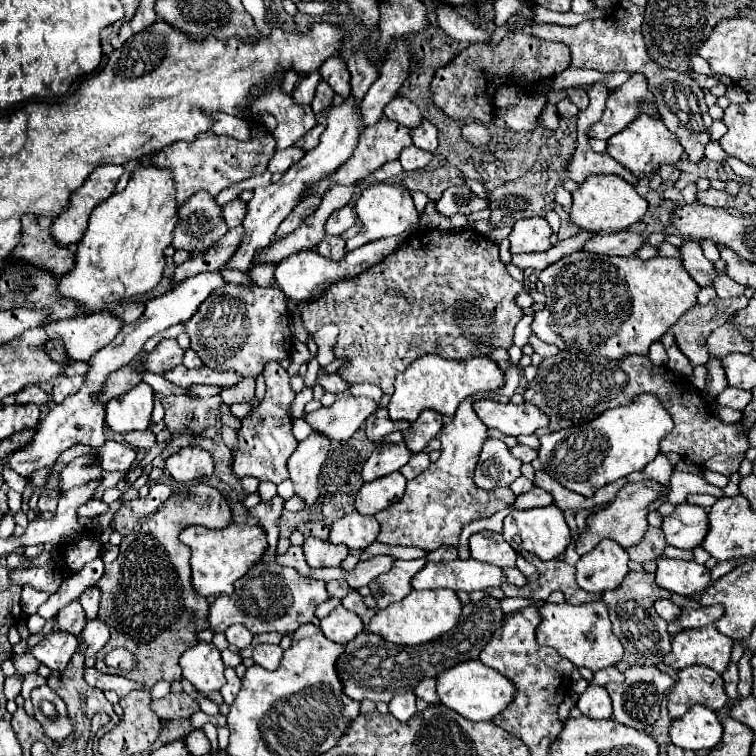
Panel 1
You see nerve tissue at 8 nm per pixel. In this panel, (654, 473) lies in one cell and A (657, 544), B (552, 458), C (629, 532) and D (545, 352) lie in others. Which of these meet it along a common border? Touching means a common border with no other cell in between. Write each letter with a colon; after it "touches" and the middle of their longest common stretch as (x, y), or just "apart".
A: apart
B: touches (643, 467)
C: touches (650, 479)
D: apart

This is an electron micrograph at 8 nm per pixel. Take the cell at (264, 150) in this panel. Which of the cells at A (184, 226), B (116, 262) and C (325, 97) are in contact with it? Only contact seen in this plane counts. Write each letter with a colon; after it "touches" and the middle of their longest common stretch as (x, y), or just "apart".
A: touches (196, 192)
B: touches (173, 179)
C: apart

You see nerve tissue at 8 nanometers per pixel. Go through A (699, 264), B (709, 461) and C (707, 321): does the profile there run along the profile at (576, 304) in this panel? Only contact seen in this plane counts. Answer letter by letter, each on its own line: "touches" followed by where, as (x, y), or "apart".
A: touches (688, 274)
B: touches (603, 356)
C: touches (682, 314)

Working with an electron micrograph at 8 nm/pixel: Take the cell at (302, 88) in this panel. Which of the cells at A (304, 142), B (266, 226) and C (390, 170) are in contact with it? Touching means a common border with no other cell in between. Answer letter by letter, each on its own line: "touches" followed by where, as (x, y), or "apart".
A: apart
B: apart
C: apart

